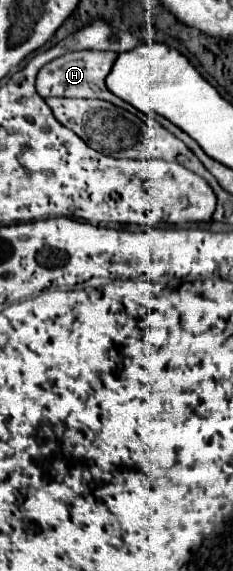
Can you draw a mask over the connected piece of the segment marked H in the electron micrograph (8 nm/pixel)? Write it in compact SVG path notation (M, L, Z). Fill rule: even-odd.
M69 51L53 61L49 61L37 75L37 93L41 97L83 97L83 99L105 99L119 101L105 87L105 77L109 75L117 53L111 51Z

